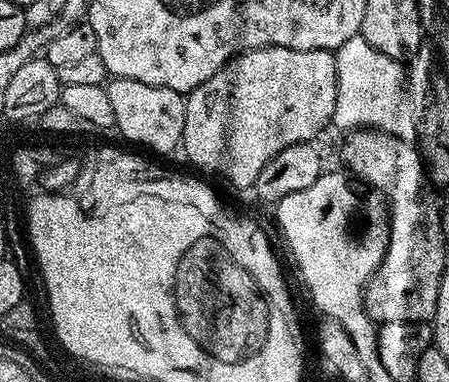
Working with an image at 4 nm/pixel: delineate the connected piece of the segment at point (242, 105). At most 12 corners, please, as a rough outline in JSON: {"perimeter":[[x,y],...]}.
{"perimeter":[[261,47],[186,95],[181,150],[253,188],[336,109],[336,57]]}

